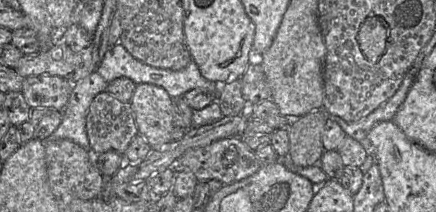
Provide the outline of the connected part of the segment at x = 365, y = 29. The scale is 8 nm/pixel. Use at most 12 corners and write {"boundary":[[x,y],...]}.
{"boundary":[[367,17],[358,32],[359,47],[371,63],[386,50],[388,25]]}

